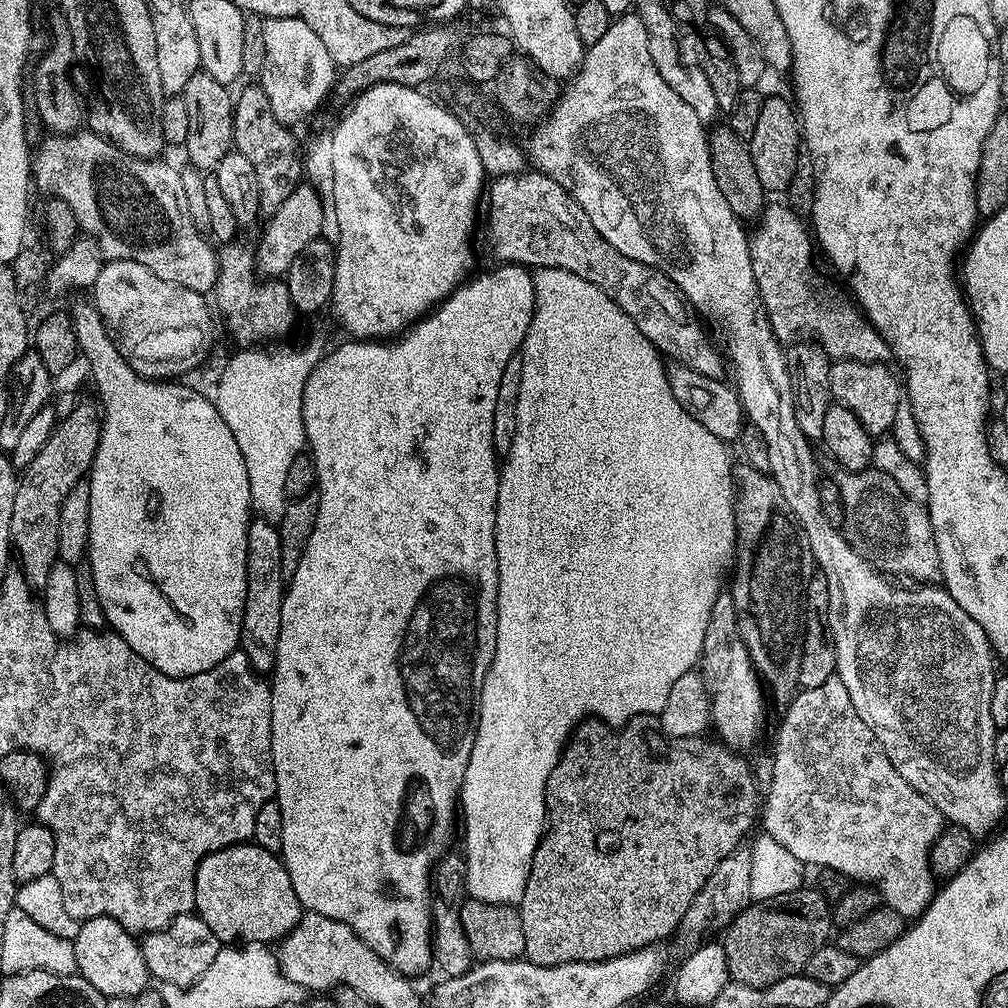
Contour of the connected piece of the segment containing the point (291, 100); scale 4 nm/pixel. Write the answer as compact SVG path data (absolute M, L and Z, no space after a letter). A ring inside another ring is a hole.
M268 18L263 25L266 62L258 83L266 90L266 98L270 98L270 107L278 122L296 126L329 97L332 85L338 79L338 66L334 58L330 58L330 50L326 50L322 38L318 38L306 22L298 22L298 18Z

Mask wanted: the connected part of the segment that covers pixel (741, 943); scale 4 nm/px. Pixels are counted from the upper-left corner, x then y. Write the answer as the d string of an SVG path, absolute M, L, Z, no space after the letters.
M801 888L790 895L749 903L729 921L720 942L728 962L729 979L763 989L782 978L801 975L814 950L829 941L833 930L831 903L816 890Z

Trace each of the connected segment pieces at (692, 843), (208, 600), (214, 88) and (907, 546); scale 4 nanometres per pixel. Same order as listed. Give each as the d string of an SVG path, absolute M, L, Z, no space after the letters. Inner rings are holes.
M636 716L619 728L595 718L582 722L568 738L563 753L554 770L547 776L548 818L544 836L530 866L530 878L526 878L526 890L522 894L518 911L522 918L522 931L526 937L524 956L531 964L558 966L562 963L594 962L612 959L624 952L636 951L648 945L659 945L668 935L680 927L690 902L706 886L706 878L714 874L714 866L740 844L745 843L748 831L758 822L758 805L762 796L754 779L754 768L743 760L739 751L733 750L719 739L691 736L674 738L650 725L645 717Z
M91 302L85 304L76 304L70 308L70 319L74 326L74 334L76 335L76 347L82 360L92 367L92 380L100 387L100 400L102 405L102 419L100 421L100 441L96 447L96 453L92 459L92 471L87 477L90 486L90 538L88 539L88 554L86 563L92 568L92 581L98 590L98 602L102 602L102 610L107 627L116 635L121 636L126 642L126 646L130 646L130 650L134 650L134 654L138 654L142 658L146 658L146 662L150 662L150 666L154 666L158 670L162 670L162 674L167 676L193 676L194 674L202 674L206 670L210 670L214 666L218 666L218 662L222 662L222 658L226 658L230 653L237 651L240 642L240 631L242 630L242 614L246 606L246 542L248 541L248 526L254 519L252 511L252 499L250 498L250 474L246 474L246 462L242 458L242 450L238 450L238 442L234 442L234 434L230 434L230 428L226 426L226 422L222 422L222 414L218 414L218 410L214 406L210 406L210 400L203 396L200 392L195 392L192 388L180 384L184 382L169 382L164 378L149 378L147 376L139 376L132 367L126 362L126 358L122 358L122 354L116 349L116 343L112 341L112 335L104 329L102 318L98 314L96 305Z
M202 70L186 82L186 90L182 93L187 113L190 116L189 133L182 147L182 152L188 155L187 163L201 170L215 170L218 162L227 152L233 151L232 135L234 134L234 96L229 85L210 78Z
M841 471L839 475L838 483L845 506L842 531L850 546L889 577L903 578L908 582L935 581L940 574L940 559L938 546L934 546L934 530L930 526L927 507L905 498L895 500L893 489L884 488L886 477L879 471Z

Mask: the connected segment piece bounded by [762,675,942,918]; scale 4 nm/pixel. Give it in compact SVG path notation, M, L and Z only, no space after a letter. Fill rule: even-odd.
M839 676L826 678L822 686L800 688L786 708L788 713L781 718L776 732L776 753L770 757L772 785L762 800L763 831L806 866L822 864L849 876L852 882L867 882L899 916L920 916L938 887L937 881L932 881L930 854L942 827L940 812L894 770L870 726L858 718L858 710L854 710Z

